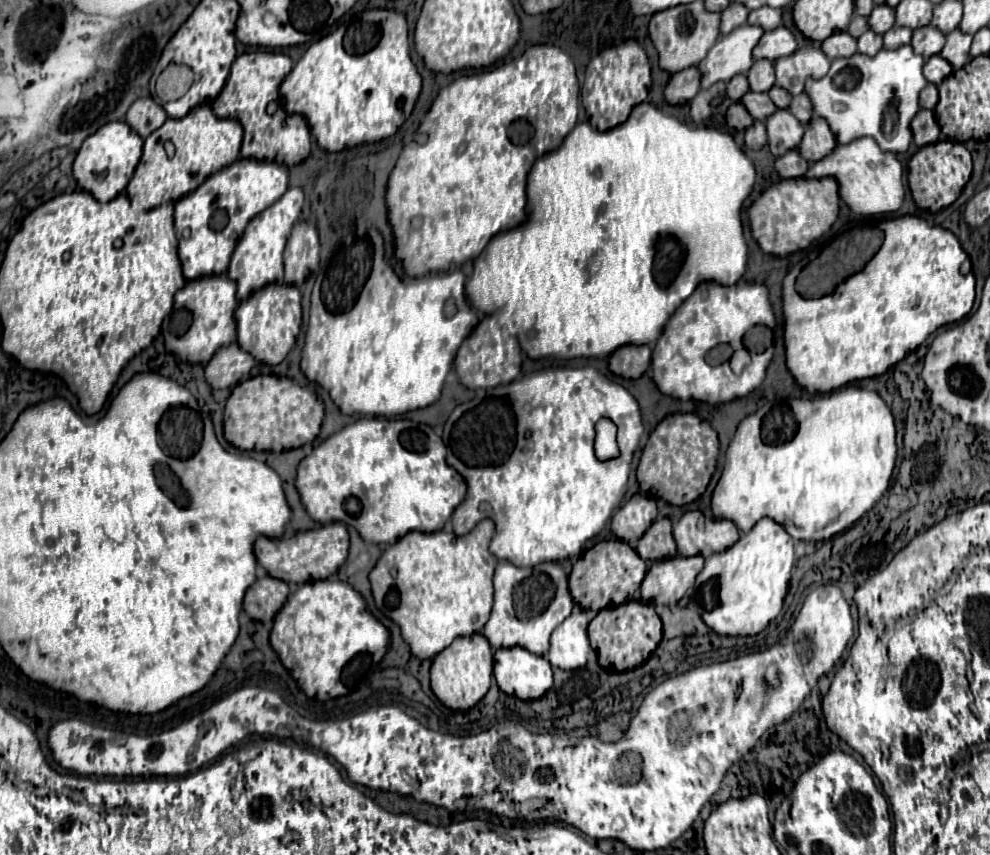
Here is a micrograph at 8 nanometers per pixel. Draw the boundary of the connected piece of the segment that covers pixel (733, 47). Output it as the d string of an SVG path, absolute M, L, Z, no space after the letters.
M742 24L730 34L722 36L698 64L702 72L702 88L710 88L718 80L728 82L736 74L746 74L754 64L752 50L762 34L762 28Z

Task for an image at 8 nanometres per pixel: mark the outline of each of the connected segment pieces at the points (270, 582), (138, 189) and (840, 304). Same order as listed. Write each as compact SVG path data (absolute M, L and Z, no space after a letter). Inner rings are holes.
M272 576L258 578L244 596L244 610L250 618L260 622L270 622L286 602L290 590L288 584Z
M208 104L194 108L194 112L188 112L180 120L168 118L166 124L162 124L146 138L140 164L136 166L136 172L126 186L126 196L130 198L132 208L150 210L164 200L178 202L182 196L194 192L194 188L198 188L198 184L202 184L210 174L218 172L226 164L232 164L240 156L240 144L242 126L236 120L222 120L214 116ZM166 140L172 140L176 146L172 160L168 160L164 150Z
M918 216L886 220L882 230L886 232L886 238L876 256L864 266L864 270L838 284L836 290L822 296L822 300L804 300L796 292L794 280L798 270L790 270L784 278L782 300L786 364L796 382L810 394L828 394L850 382L884 374L890 366L916 350L928 334L944 324L962 320L972 310L974 274L960 272L960 266L968 254L962 250L958 238L950 230L930 226L924 218Z

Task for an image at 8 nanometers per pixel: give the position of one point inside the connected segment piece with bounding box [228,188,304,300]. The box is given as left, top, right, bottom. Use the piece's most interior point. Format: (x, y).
(257, 261)

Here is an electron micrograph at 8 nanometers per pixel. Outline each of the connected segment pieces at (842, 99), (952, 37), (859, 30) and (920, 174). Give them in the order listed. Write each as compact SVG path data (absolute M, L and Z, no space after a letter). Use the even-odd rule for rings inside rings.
M910 44L896 50L882 48L872 58L856 52L854 56L834 60L824 78L806 80L806 94L812 100L814 112L830 124L838 144L850 144L850 140L870 136L884 152L906 152L912 142L910 122L920 110L918 94L928 84L922 74L924 62L922 56L914 54ZM836 104L844 104L846 108L836 110Z
M956 28L954 32L946 34L946 46L942 48L940 56L946 58L954 70L958 70L970 60L970 44L972 44L972 36Z
M854 16L854 18L852 18L852 22L848 24L846 32L848 32L850 36L858 38L858 36L862 36L868 28L870 28L870 26L868 26L868 18L866 18L866 16Z
M934 142L922 146L908 162L908 186L912 192L914 202L930 212L938 212L950 206L962 192L964 184L970 180L972 174L972 156L960 142Z

